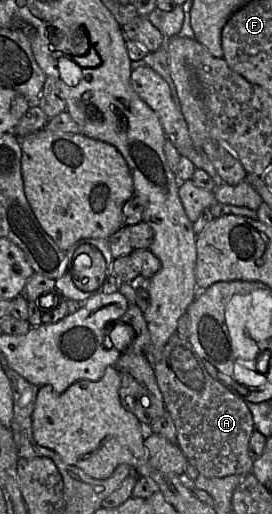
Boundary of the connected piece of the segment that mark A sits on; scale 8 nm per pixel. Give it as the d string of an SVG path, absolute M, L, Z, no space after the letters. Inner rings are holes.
M174 334L153 371L165 409L174 422L176 443L190 466L205 477L252 473L254 461L249 455L249 441L255 430L252 413L240 396L209 375L189 341Z

